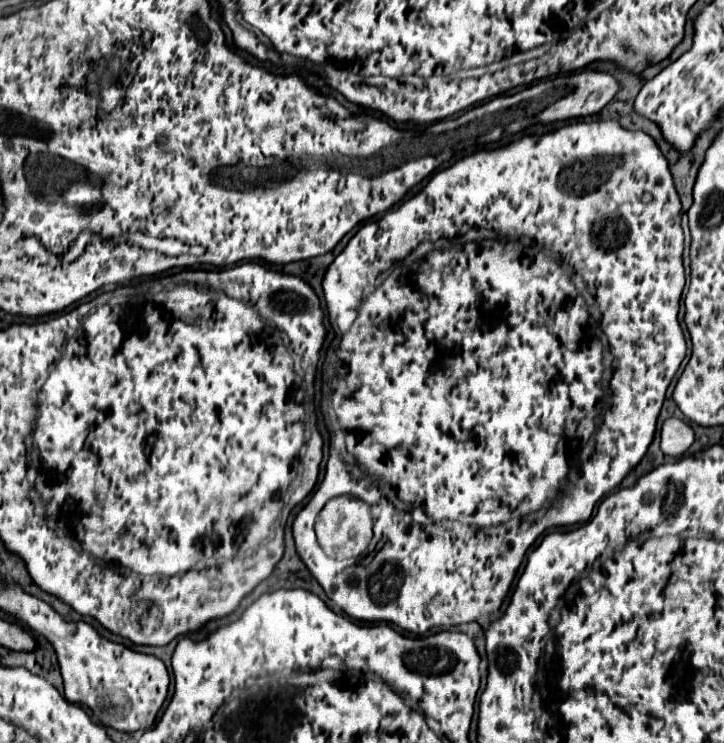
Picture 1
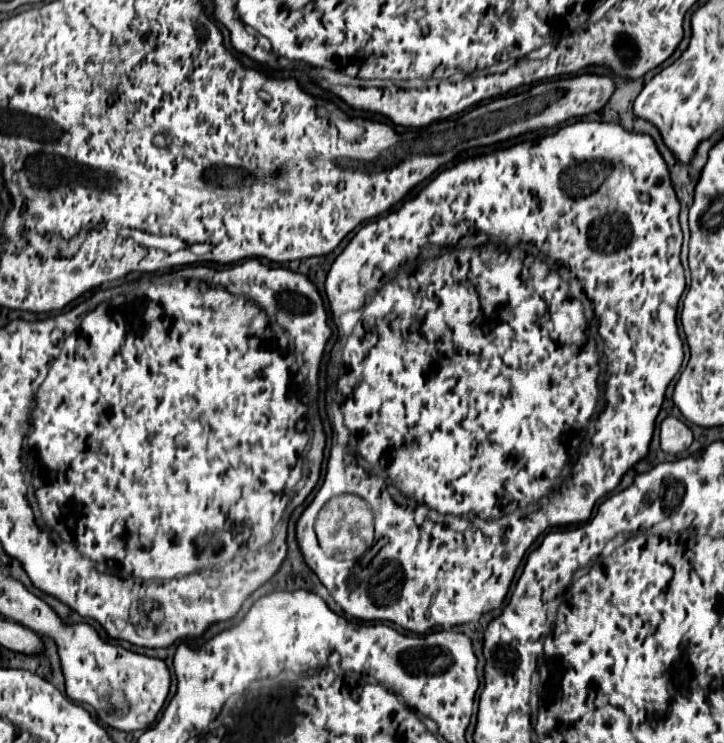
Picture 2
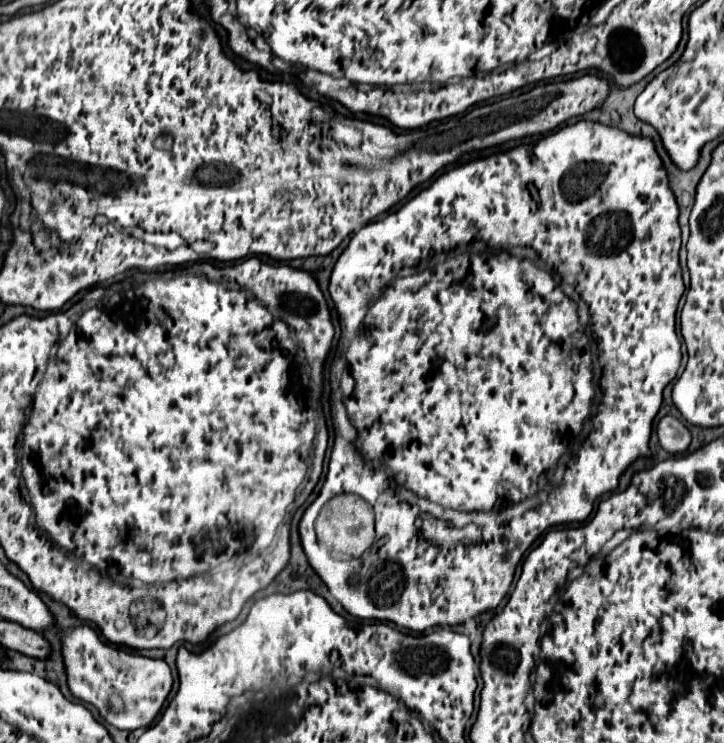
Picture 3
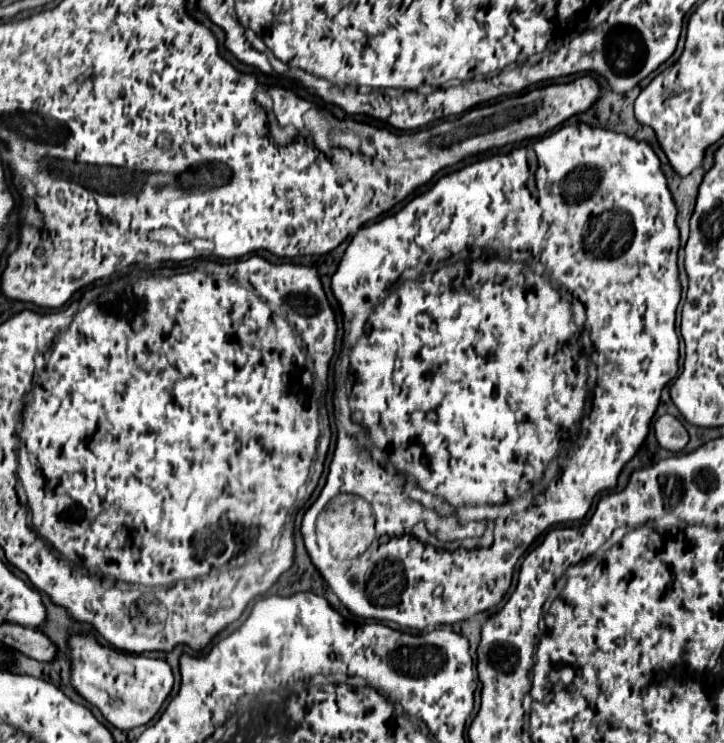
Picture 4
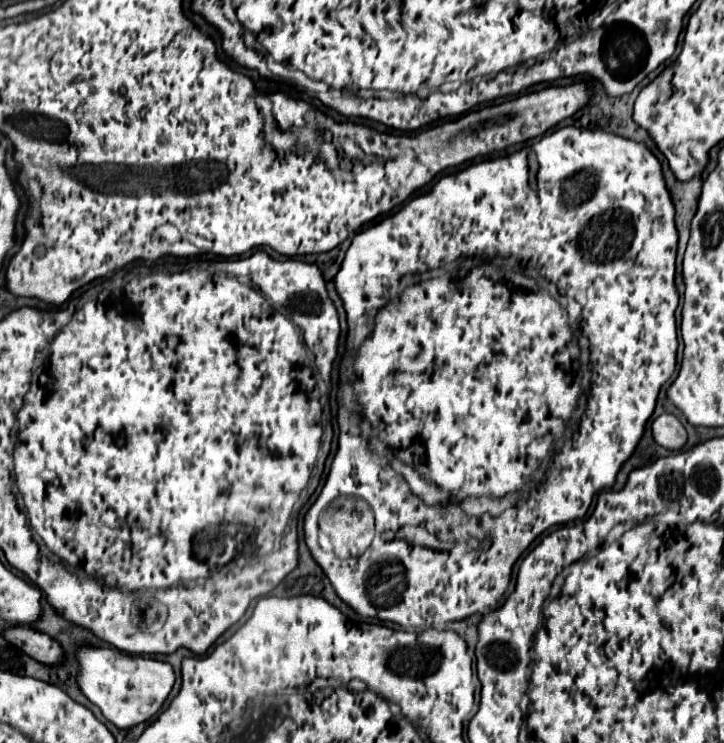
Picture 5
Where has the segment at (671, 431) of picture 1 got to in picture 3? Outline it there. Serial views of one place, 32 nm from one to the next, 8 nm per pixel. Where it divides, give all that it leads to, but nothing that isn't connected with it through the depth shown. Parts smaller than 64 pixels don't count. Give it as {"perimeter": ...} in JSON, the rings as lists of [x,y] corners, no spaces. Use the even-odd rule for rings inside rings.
{"perimeter":[[[664,416],[656,424],[660,446],[670,454],[680,454],[690,444],[690,432],[688,428],[674,416]]]}

